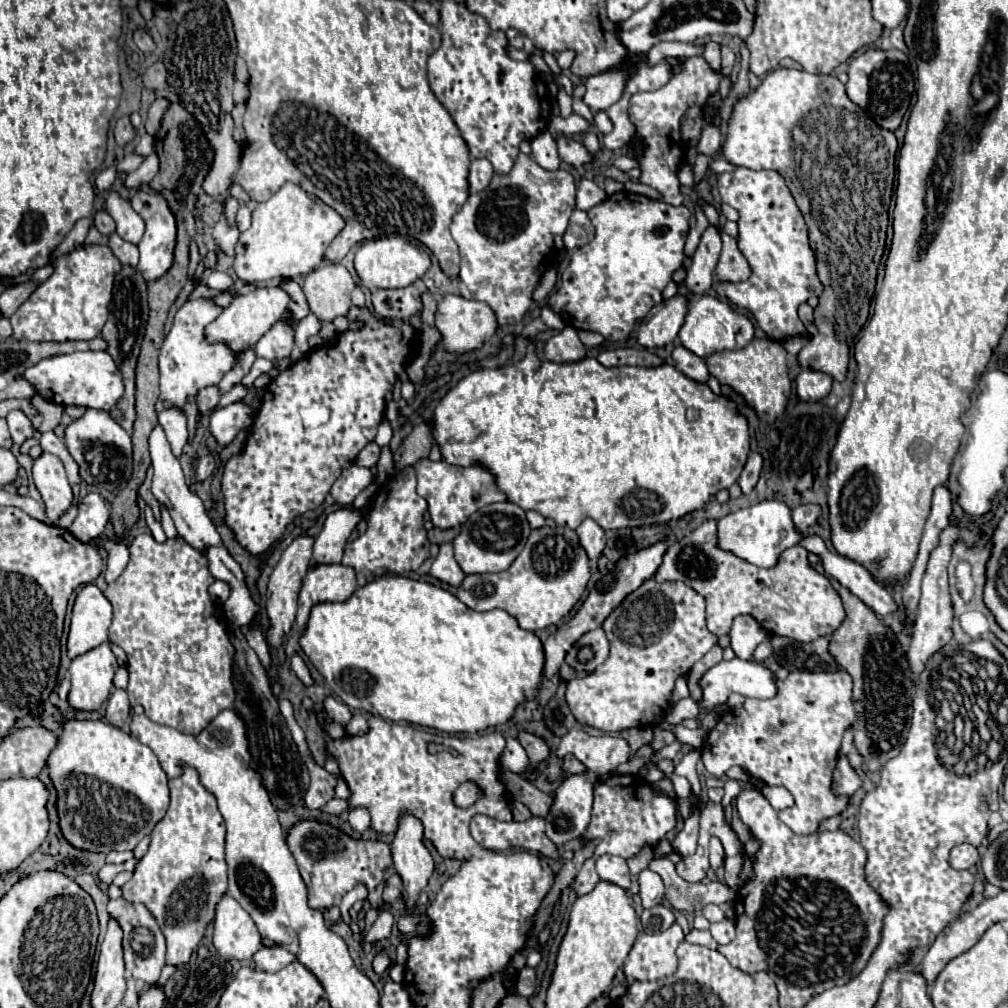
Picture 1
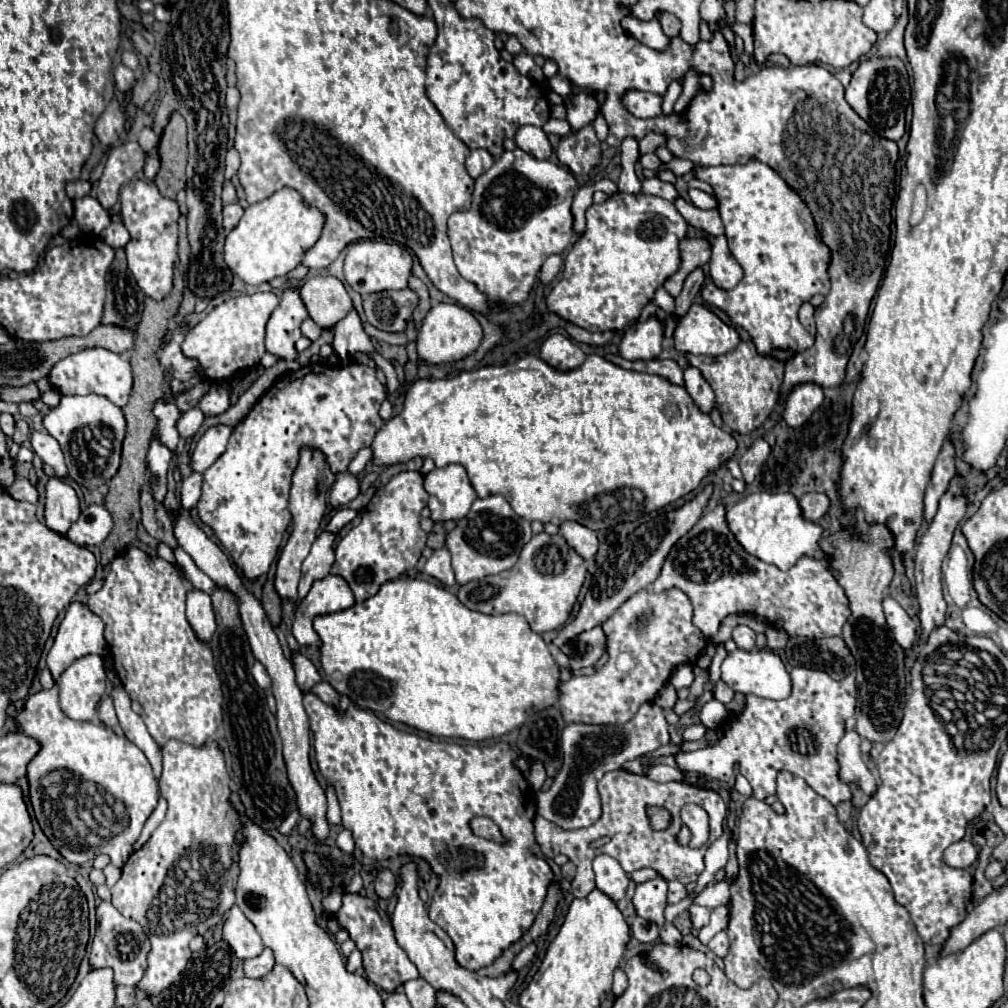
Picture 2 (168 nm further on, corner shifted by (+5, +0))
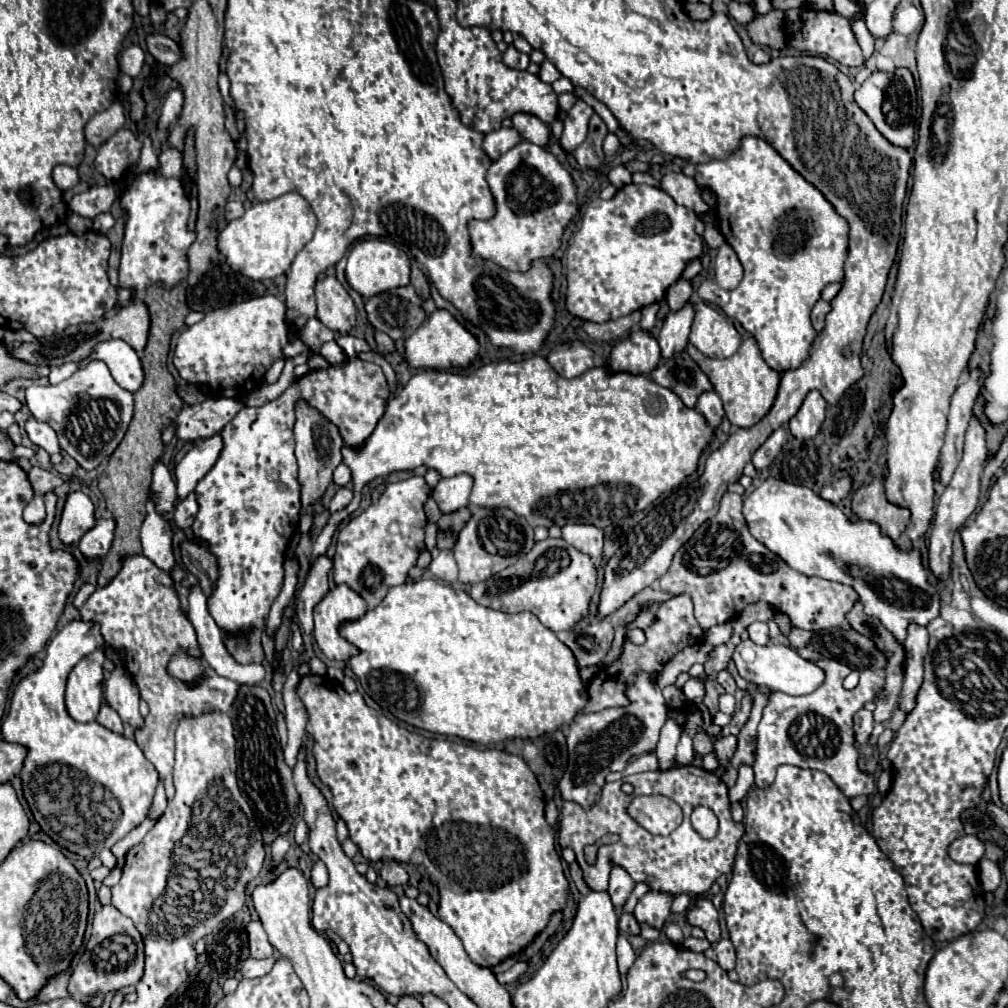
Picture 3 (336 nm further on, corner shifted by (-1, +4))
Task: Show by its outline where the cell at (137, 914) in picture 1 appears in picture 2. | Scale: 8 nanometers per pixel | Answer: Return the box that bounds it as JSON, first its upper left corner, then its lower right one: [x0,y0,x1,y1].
[90,902,150,986]

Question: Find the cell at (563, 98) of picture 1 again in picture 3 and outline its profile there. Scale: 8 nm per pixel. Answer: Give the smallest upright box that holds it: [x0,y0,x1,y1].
[502,46,530,70]

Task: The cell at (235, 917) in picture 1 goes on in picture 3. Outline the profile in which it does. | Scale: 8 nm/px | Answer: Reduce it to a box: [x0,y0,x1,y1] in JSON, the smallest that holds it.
[246,920,274,958]

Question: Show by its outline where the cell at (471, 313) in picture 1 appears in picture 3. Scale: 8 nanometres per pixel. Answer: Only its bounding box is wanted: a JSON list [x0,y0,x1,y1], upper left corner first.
[404,310,478,370]

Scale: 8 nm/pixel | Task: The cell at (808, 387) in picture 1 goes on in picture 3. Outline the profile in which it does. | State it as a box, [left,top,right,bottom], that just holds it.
[788,390,826,438]

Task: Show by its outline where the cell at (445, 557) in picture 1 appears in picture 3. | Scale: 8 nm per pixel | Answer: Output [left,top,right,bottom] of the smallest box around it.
[428,550,458,582]

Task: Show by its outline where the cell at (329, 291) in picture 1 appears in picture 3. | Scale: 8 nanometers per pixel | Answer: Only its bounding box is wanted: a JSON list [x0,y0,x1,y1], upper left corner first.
[316,276,356,332]

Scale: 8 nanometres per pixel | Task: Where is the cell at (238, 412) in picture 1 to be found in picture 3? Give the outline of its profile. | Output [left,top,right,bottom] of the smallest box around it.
[176,434,224,498]

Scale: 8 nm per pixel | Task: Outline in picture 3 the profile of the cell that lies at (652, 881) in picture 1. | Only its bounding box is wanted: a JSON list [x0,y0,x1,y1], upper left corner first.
[634,890,674,928]

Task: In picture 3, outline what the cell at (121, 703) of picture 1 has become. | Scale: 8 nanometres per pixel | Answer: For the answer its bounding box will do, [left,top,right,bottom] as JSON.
[96,702,122,734]

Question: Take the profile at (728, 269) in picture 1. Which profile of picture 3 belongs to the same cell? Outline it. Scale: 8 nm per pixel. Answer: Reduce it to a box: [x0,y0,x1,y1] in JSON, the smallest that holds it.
[714,242,744,290]

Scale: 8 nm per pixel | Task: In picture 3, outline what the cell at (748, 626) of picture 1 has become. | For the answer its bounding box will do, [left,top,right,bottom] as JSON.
[746,622,770,644]

